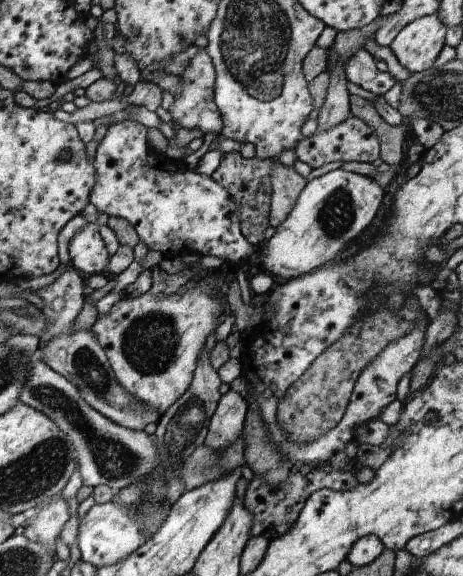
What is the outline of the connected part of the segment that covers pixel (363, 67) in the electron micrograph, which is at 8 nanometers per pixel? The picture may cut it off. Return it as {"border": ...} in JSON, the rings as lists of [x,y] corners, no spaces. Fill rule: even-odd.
{"border":[[[361,47],[346,60],[344,70],[348,81],[372,92],[375,96],[382,96],[397,83],[397,80],[394,80],[388,71],[380,72],[376,62],[377,60]]]}

